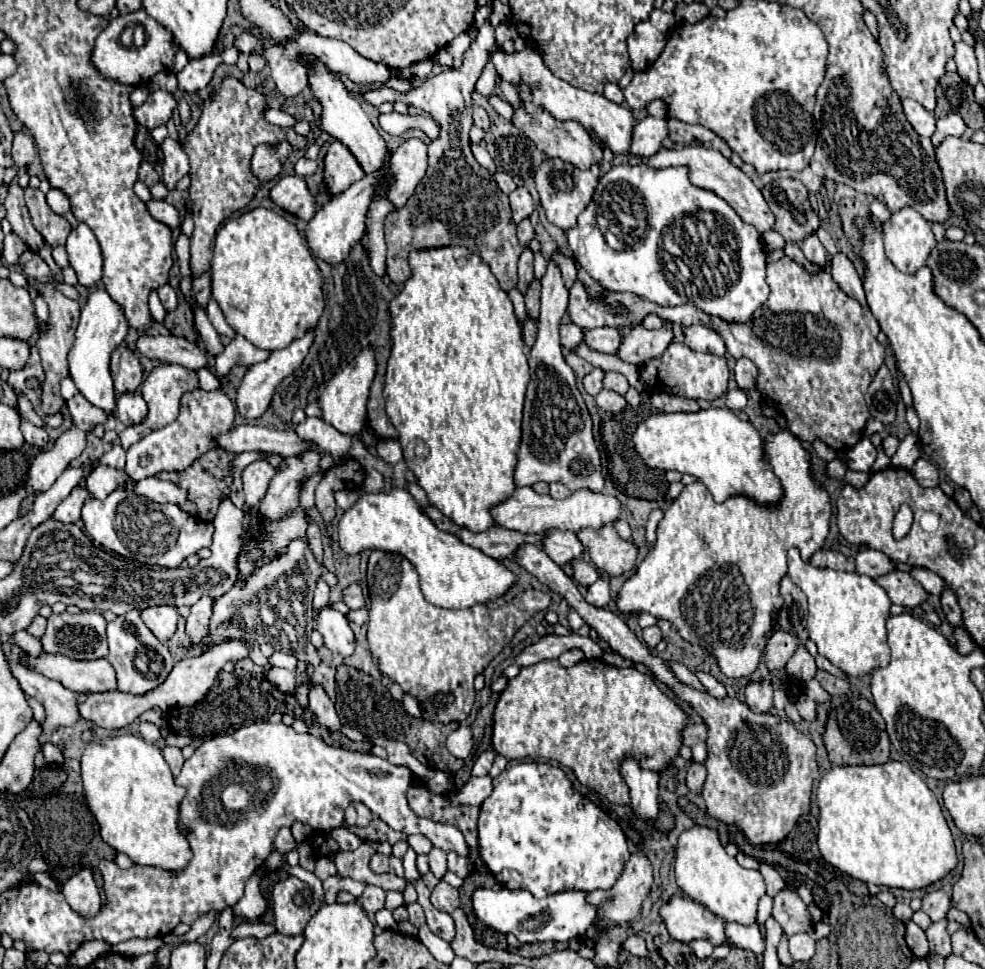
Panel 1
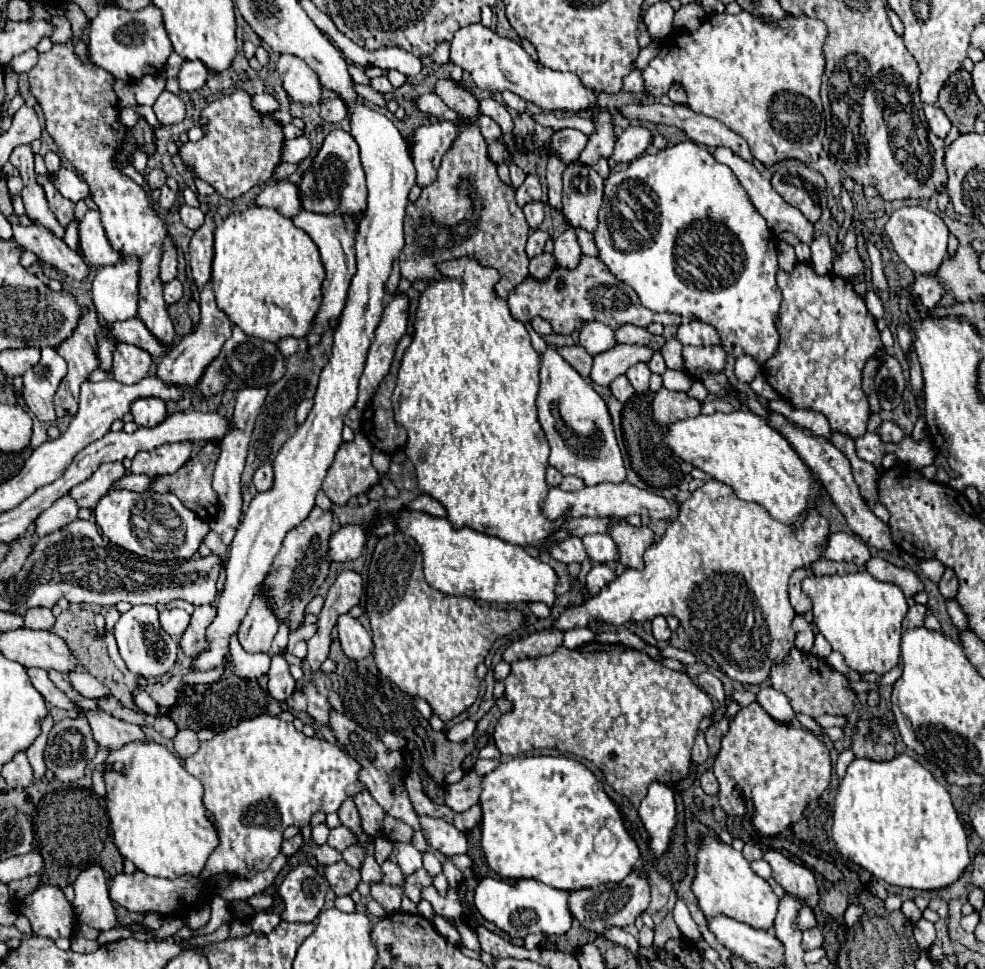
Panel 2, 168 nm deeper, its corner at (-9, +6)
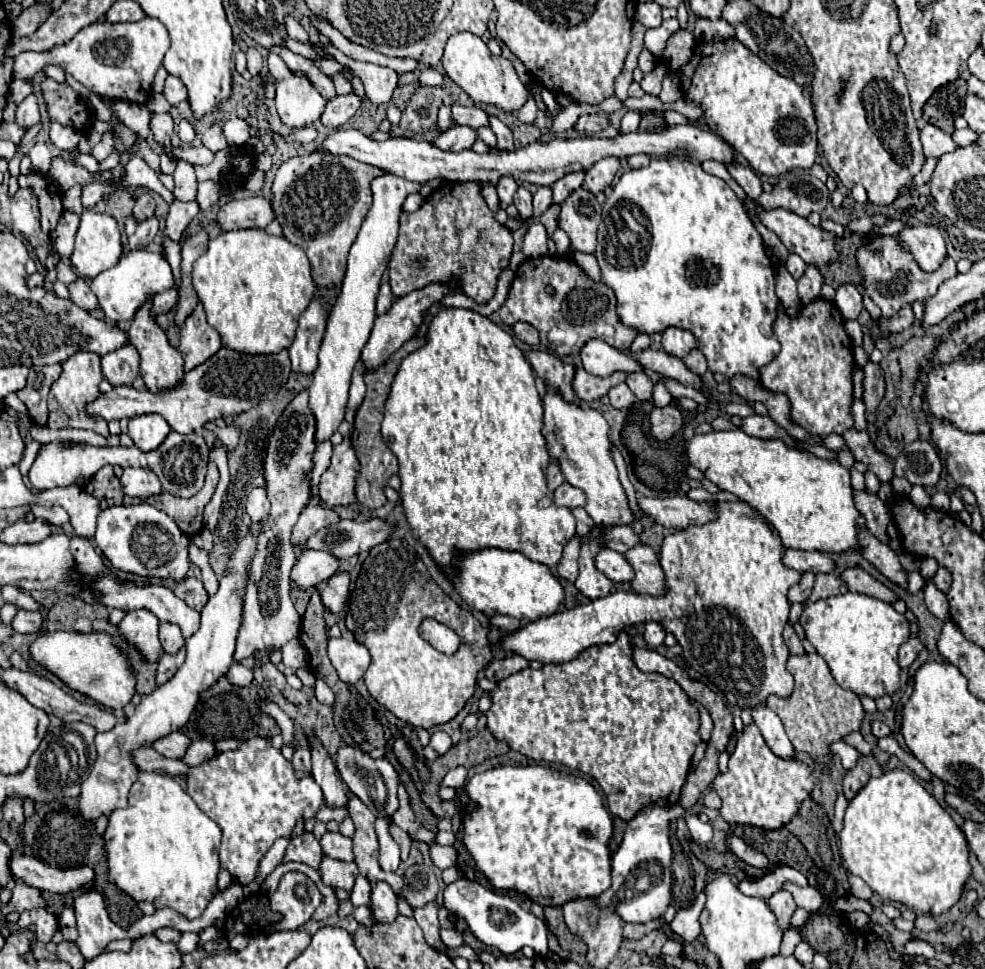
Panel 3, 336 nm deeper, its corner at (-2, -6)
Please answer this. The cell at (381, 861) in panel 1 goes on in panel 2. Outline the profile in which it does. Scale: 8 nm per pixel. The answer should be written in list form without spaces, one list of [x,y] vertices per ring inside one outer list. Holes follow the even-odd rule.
[[[386,860],[382,864],[382,874],[384,874],[382,882],[386,882],[386,884],[404,884],[404,874],[394,860]]]

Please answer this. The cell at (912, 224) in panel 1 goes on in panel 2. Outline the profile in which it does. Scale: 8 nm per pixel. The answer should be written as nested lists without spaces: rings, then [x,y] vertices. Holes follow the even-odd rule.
[[[902,206],[892,212],[888,224],[886,224],[886,234],[892,242],[894,252],[906,262],[906,266],[914,274],[928,274],[936,270],[946,256],[946,246],[948,246],[948,228],[936,216],[934,212],[922,208],[922,206]]]

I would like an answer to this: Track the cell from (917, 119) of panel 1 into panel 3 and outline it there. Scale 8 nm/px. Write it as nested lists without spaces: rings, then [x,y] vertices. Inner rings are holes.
[[[933,124],[921,126],[921,144],[923,144],[923,152],[927,158],[939,158],[957,148],[951,136]]]

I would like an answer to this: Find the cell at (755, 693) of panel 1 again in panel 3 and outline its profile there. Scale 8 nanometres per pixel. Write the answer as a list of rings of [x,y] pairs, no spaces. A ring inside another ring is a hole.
[[[759,706],[757,710],[753,710],[753,720],[755,720],[755,726],[761,730],[767,746],[779,758],[793,758],[795,756],[795,748],[789,742],[785,728],[783,728],[781,720],[777,718],[777,714],[773,714],[773,710],[769,710],[767,706]]]

